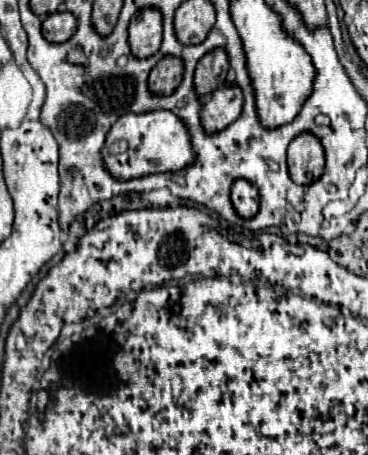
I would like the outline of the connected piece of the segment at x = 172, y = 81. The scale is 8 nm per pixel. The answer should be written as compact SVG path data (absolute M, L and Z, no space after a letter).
M163 57L149 75L149 89L155 95L171 95L183 79L183 61L179 57Z

